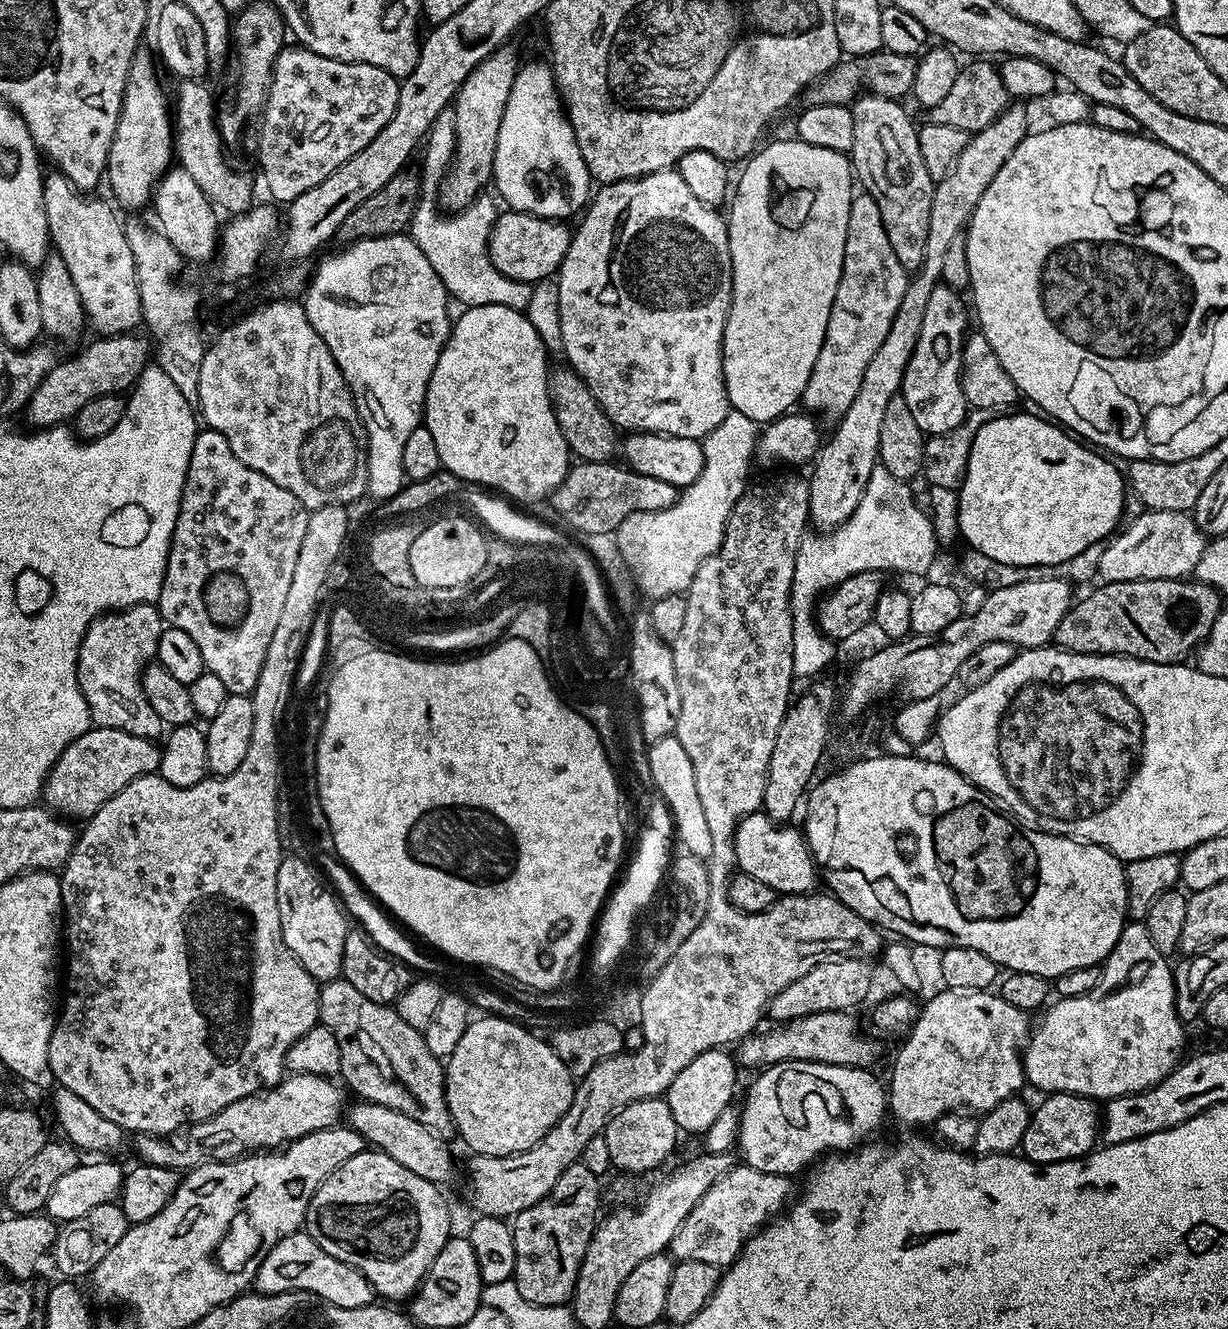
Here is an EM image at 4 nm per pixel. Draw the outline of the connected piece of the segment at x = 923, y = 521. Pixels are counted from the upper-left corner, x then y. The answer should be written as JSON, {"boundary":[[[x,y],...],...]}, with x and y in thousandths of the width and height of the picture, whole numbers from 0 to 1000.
{"boundary":[[[714,351],[708,357],[708,363],[702,372],[702,378],[699,378],[699,384],[689,390],[682,397],[677,398],[676,402],[656,403],[648,418],[648,428],[645,436],[645,470],[647,471],[647,506],[651,509],[664,509],[680,492],[682,485],[675,482],[668,474],[663,463],[666,452],[672,447],[682,442],[686,436],[695,432],[703,430],[752,430],[762,421],[762,400],[759,398],[757,386],[746,380],[743,370],[737,362],[728,360],[725,354]]]}

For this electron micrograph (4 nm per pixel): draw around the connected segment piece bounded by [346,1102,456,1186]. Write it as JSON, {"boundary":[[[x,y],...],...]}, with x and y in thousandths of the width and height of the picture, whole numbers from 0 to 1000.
{"boundary":[[[290,829],[282,837],[283,848],[287,849],[304,865],[314,868],[321,874],[331,877],[337,883],[347,886],[350,890],[362,892],[362,890],[371,882],[371,876],[365,868],[365,864],[361,857],[350,851],[344,844],[337,844],[331,838],[310,831]]]}

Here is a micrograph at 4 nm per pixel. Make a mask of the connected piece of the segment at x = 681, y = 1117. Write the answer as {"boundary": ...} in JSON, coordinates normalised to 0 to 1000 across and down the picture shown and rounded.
{"boundary":[[[580,789],[577,792],[568,793],[559,805],[546,814],[542,827],[546,832],[546,838],[549,838],[549,844],[555,853],[567,852],[572,853],[578,850],[578,847],[597,830],[596,824],[599,822],[599,807],[601,801],[597,792],[593,790]]]}

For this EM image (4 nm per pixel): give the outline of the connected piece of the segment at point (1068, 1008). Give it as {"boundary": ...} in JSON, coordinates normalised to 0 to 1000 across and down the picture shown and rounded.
{"boundary":[[[931,694],[916,695],[907,715],[902,719],[902,722],[898,726],[894,742],[891,742],[891,745],[888,745],[888,748],[881,748],[878,751],[868,751],[867,752],[861,752],[859,754],[854,755],[849,759],[849,764],[850,765],[844,771],[843,768],[842,773],[832,789],[835,813],[838,816],[841,816],[847,821],[847,823],[871,822],[879,825],[888,825],[896,829],[901,829],[906,828],[908,825],[932,822],[934,819],[938,819],[950,811],[957,805],[958,801],[962,800],[963,795],[965,794],[964,774],[966,774],[965,768],[962,767],[961,764],[958,761],[958,743],[954,738],[956,728],[954,725],[952,726],[951,725],[953,725],[952,720],[945,718],[943,712],[940,712],[940,709],[936,709],[935,698]]]}

